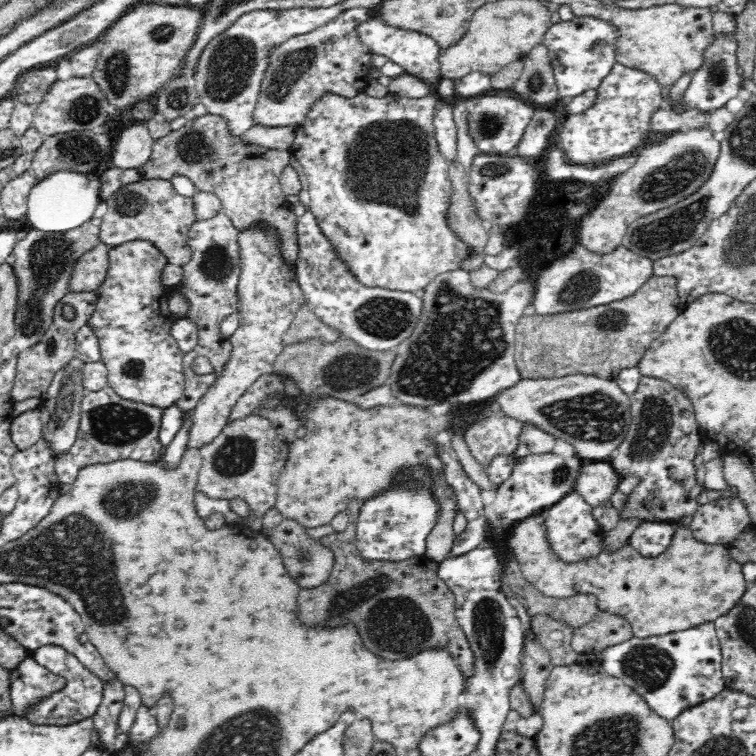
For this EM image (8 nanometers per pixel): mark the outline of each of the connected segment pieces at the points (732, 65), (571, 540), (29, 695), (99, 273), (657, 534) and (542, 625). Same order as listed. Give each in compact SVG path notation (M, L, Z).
M715 31L714 38L704 47L701 52L701 65L692 72L691 81L685 88L678 103L674 103L670 92L664 96L661 109L670 112L682 113L686 110L698 110L700 113L708 113L714 109L724 108L734 97L737 97L740 90L741 73L737 61L738 41L735 34L723 34Z
M574 490L561 499L544 512L552 550L570 562L596 554L602 548L604 531L597 523L598 520L593 518L592 507L588 507L584 499Z
M32 652L10 669L10 700L16 715L24 716L26 706L58 691L63 687L63 678L40 665Z
M98 243L92 250L78 258L74 273L70 278L70 292L97 292L104 284L109 272L109 252L111 246Z
M672 522L640 523L633 531L628 542L642 555L658 556L662 554L676 536L676 527Z
M538 613L531 616L531 632L534 640L543 646L551 656L552 665L572 665L580 653L573 649L573 626L550 616L548 613Z

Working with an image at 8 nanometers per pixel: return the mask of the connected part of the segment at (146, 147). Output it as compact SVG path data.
M144 122L132 124L121 132L114 142L111 152L112 166L118 168L136 168L142 166L151 157L153 138Z

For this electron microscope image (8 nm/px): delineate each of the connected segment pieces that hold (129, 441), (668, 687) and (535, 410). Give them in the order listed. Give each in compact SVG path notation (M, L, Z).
M109 386L90 391L81 402L81 414L77 438L72 447L56 456L55 470L61 484L73 484L82 468L96 464L133 459L156 463L164 452L158 441L162 409L155 406L133 403L120 398Z
M714 621L648 638L633 636L598 653L604 672L622 679L656 713L668 721L683 710L714 698L725 689L721 650Z
M595 374L523 378L513 389L505 390L492 401L496 401L510 416L572 444L576 455L583 461L608 460L626 437L632 420L629 396L615 380Z

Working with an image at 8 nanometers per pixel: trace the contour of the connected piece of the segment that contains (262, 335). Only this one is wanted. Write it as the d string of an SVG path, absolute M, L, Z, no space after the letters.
M256 221L239 232L238 242L242 266L237 290L238 308L236 313L239 318L239 327L232 336L228 337L231 354L226 368L222 370L218 380L210 386L208 392L204 394L193 410L189 447L198 450L212 443L218 437L221 430L229 423L230 412L237 405L238 399L251 387L253 382L256 382L256 379L262 374L273 372L273 364L284 348L281 336L294 322L300 306L305 304L299 286L295 281L293 264L286 261L286 257L282 255L282 239L278 235L276 227L270 226L268 221Z

